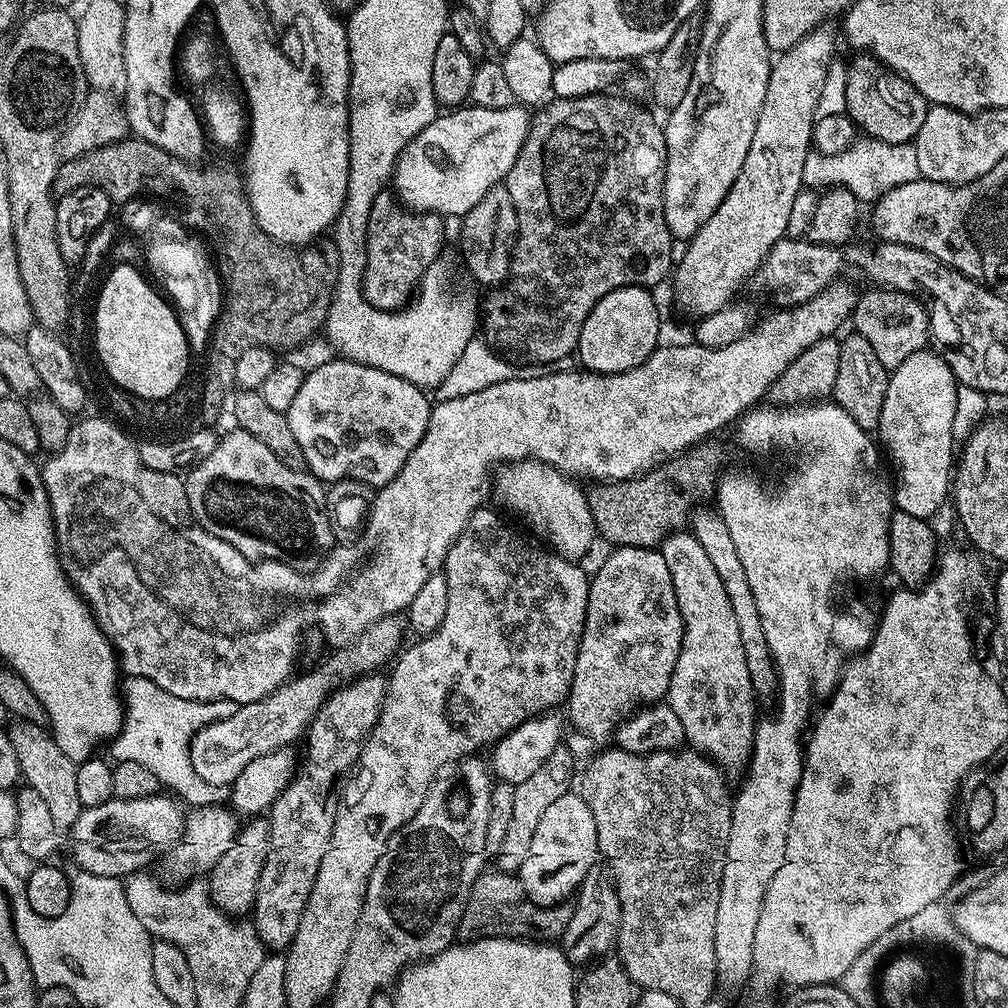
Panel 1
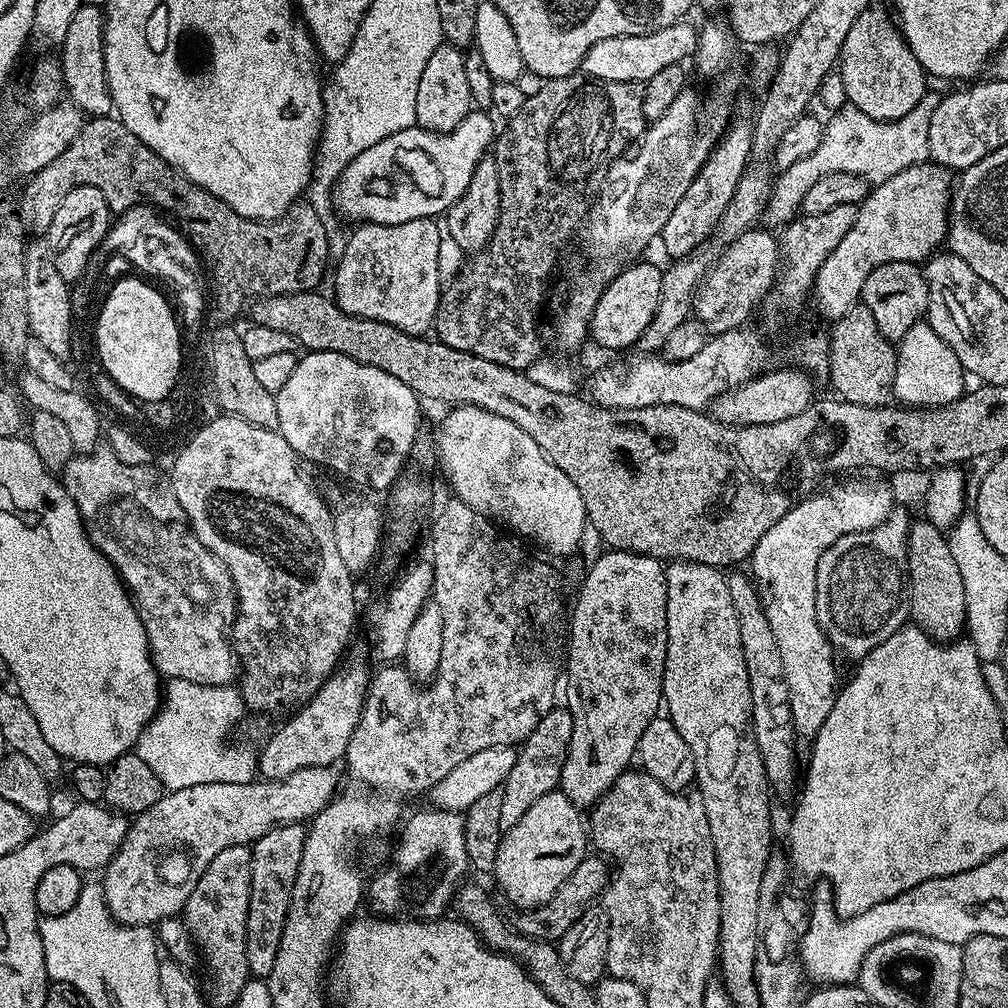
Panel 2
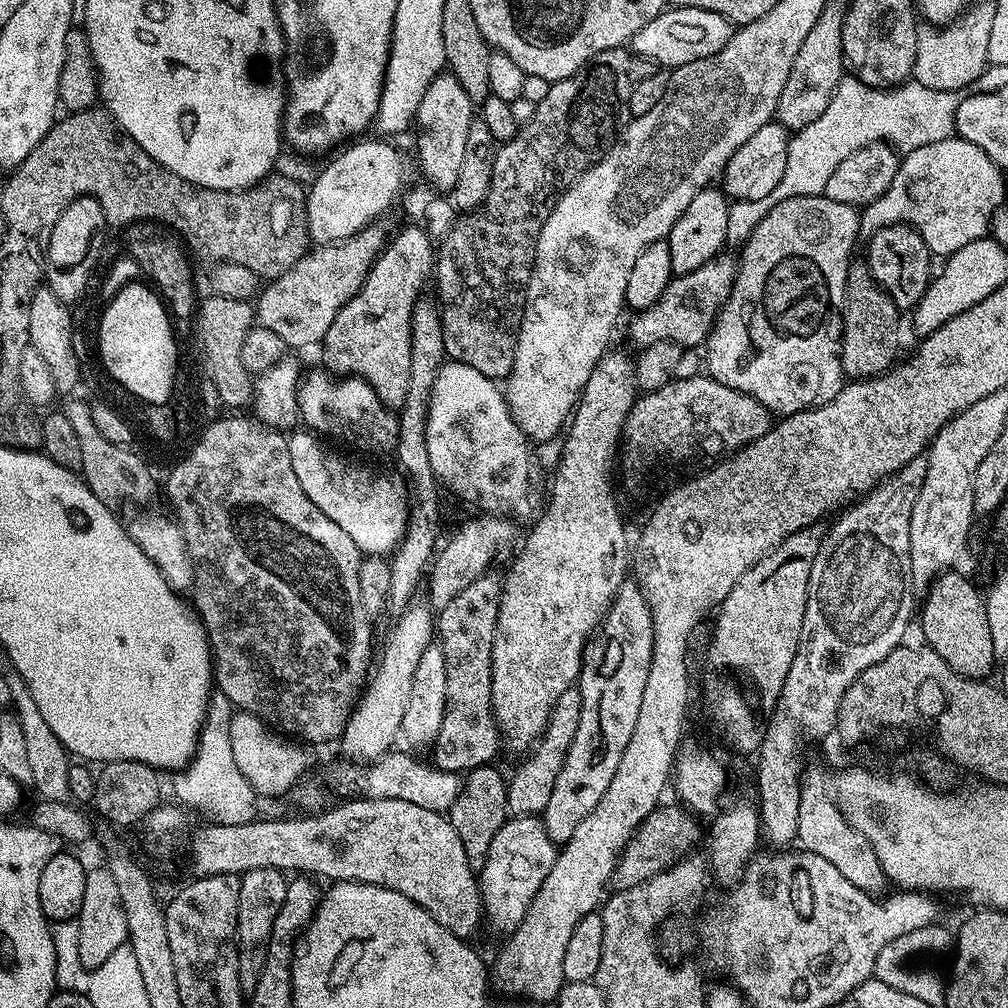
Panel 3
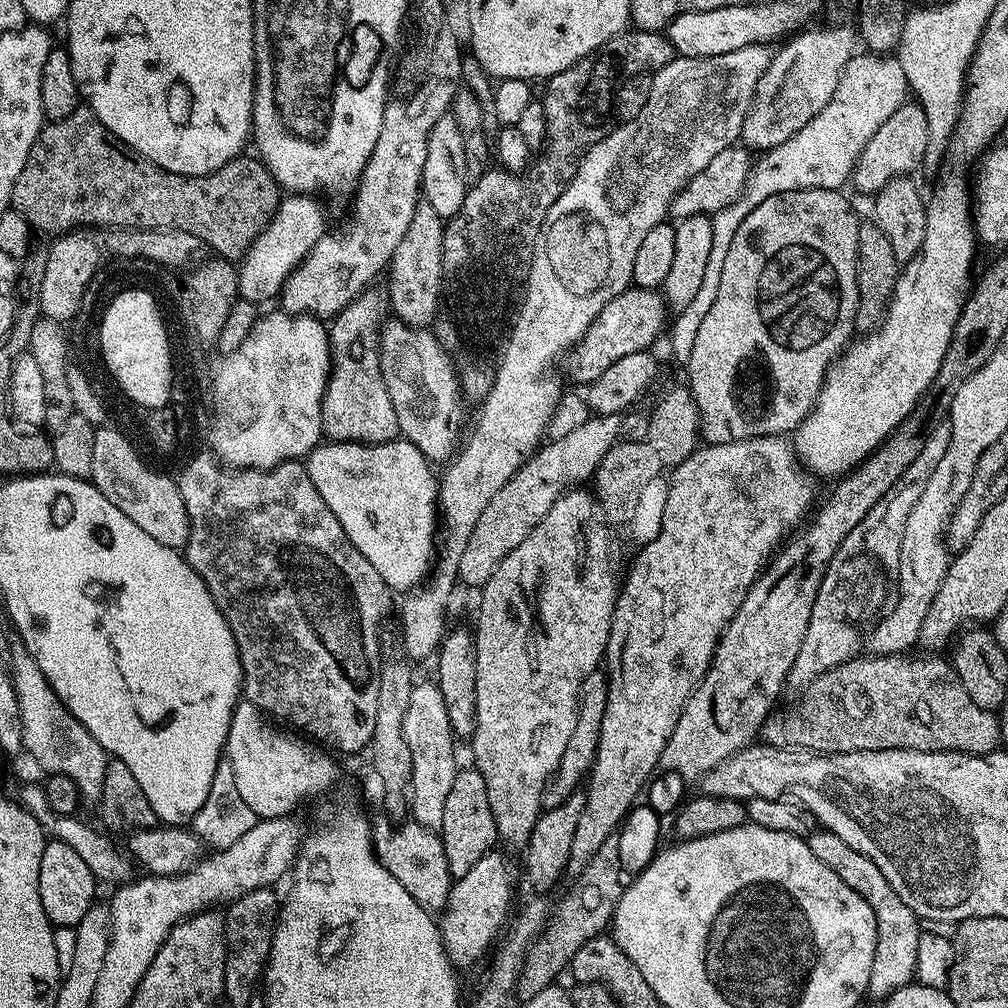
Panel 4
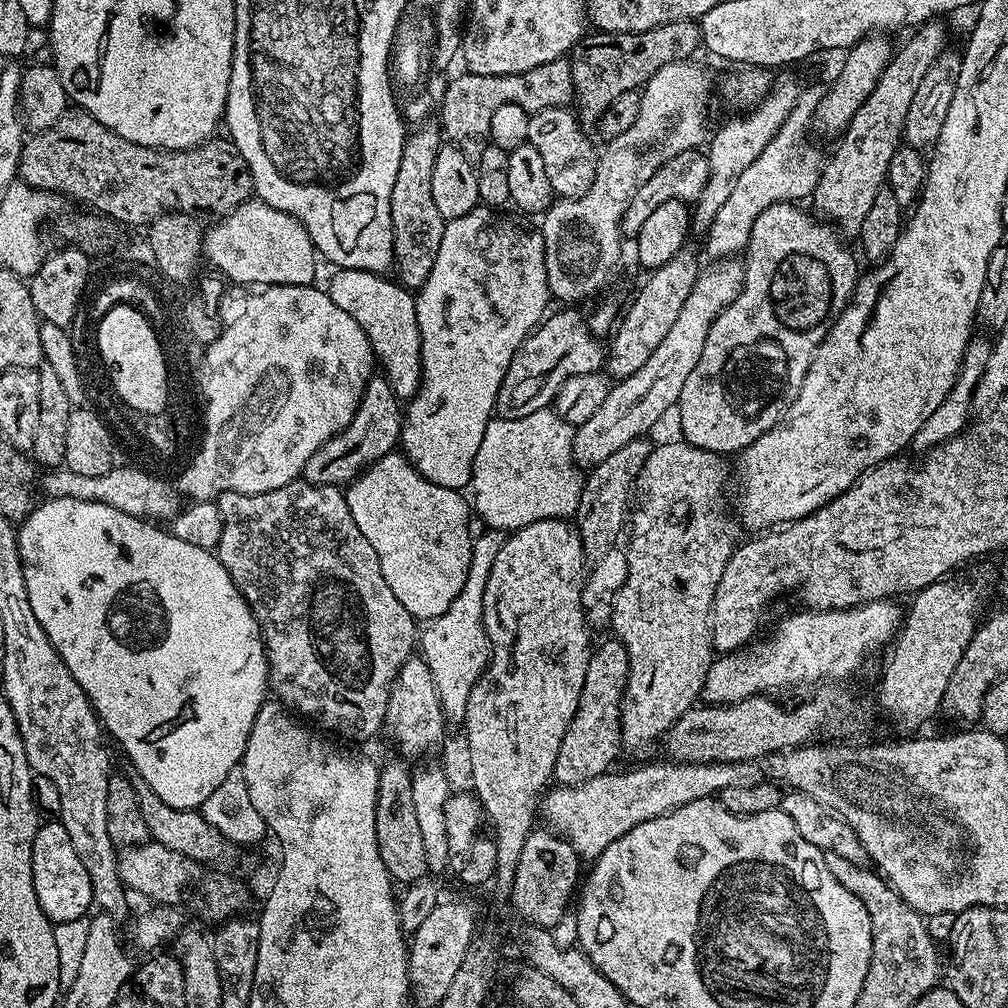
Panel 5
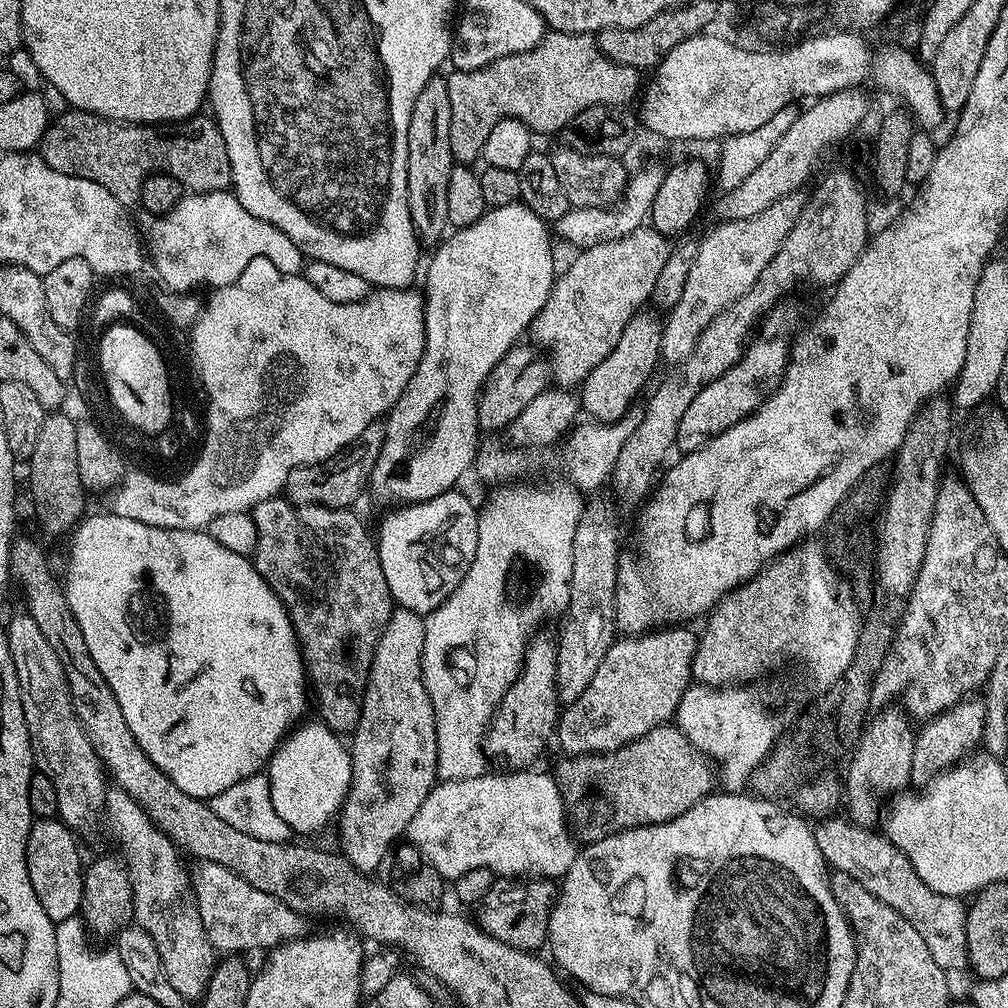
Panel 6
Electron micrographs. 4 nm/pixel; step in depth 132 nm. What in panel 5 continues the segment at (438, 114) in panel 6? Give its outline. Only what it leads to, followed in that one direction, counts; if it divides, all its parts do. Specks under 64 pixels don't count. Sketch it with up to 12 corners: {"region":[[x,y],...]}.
{"region":[[436,122],[404,141],[390,218],[395,279],[419,290],[446,222],[434,206]]}

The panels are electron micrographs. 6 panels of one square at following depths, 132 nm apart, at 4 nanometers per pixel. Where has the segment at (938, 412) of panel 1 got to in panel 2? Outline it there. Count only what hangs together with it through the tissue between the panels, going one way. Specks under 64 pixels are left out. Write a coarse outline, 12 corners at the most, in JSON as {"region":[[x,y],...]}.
{"region":[[921,320],[896,344],[893,397],[910,408],[952,404],[966,373]]}

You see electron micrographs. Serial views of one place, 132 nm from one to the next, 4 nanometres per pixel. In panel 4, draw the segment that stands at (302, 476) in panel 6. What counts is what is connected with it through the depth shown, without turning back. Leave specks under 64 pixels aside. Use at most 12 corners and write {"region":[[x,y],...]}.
{"region":[[365,290],[328,328],[320,430],[400,436],[380,365],[390,303]]}

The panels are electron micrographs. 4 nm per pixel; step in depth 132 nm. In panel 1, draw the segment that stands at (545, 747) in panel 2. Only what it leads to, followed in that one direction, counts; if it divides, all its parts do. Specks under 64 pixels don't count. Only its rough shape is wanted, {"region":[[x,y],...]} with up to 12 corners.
{"region":[[561,746],[516,785],[499,871],[519,873],[542,813],[573,787]]}

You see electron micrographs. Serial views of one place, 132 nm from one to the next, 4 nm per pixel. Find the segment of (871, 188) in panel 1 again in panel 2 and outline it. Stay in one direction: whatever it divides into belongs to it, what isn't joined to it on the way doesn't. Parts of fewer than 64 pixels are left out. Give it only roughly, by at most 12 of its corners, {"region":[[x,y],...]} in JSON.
{"region":[[926,94],[897,120],[835,109],[818,148],[775,177],[769,205],[802,209],[822,174],[875,186],[929,159]]}

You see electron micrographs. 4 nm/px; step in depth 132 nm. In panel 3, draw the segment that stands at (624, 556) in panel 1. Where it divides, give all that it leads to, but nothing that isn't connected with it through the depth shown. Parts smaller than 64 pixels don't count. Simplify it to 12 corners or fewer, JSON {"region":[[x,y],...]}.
{"region":[[625,582],[584,647],[546,834],[563,846],[634,734],[654,626]]}

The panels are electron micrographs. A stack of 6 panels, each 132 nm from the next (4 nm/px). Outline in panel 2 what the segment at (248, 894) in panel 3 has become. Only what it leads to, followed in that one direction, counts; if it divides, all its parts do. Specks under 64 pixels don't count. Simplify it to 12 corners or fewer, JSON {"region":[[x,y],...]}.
{"region":[[303,823],[250,846],[246,962],[266,978],[278,958]]}

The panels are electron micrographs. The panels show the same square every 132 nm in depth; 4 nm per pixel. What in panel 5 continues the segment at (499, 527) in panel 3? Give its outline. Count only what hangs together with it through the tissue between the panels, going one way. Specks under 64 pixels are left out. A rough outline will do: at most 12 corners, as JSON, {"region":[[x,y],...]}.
{"region":[[739,259],[694,282],[646,366],[575,429],[576,464],[606,462],[671,408],[714,318],[742,290]]}

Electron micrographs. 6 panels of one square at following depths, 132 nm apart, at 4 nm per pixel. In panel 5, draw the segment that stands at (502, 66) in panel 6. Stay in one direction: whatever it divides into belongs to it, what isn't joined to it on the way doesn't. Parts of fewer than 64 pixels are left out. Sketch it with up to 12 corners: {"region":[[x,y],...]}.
{"region":[[567,59],[522,74],[465,71],[438,123],[475,166],[502,106],[526,114],[574,100]]}

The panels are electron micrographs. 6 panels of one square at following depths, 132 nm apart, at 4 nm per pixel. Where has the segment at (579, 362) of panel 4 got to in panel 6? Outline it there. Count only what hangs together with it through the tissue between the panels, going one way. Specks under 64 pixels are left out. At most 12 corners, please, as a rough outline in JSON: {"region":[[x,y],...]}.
{"region":[[517,342],[478,397],[485,433],[503,433],[550,384],[545,353]]}

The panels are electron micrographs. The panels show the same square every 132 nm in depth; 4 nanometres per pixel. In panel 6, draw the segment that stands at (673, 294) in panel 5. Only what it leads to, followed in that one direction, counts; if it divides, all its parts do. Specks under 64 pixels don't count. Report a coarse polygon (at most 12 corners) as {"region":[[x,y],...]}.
{"region":[[632,315],[579,385],[593,421],[613,424],[661,363],[662,320]]}

